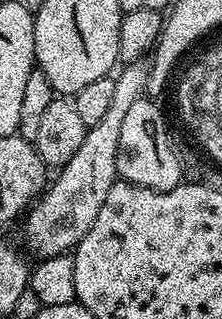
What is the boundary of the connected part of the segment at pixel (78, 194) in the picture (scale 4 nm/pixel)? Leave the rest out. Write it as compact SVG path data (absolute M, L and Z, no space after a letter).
M126 63L117 70L108 115L104 115L100 123L87 128L84 143L80 143L80 151L76 151L76 155L72 155L72 159L68 159L68 163L57 170L58 178L49 182L48 188L25 214L26 237L30 240L30 249L35 253L35 258L69 254L80 243L80 239L88 235L92 223L96 223L96 215L100 215L100 207L104 207L108 190L119 180L120 123L124 115L128 115L132 103L143 100L149 77L149 68L145 64L142 66L142 63Z

